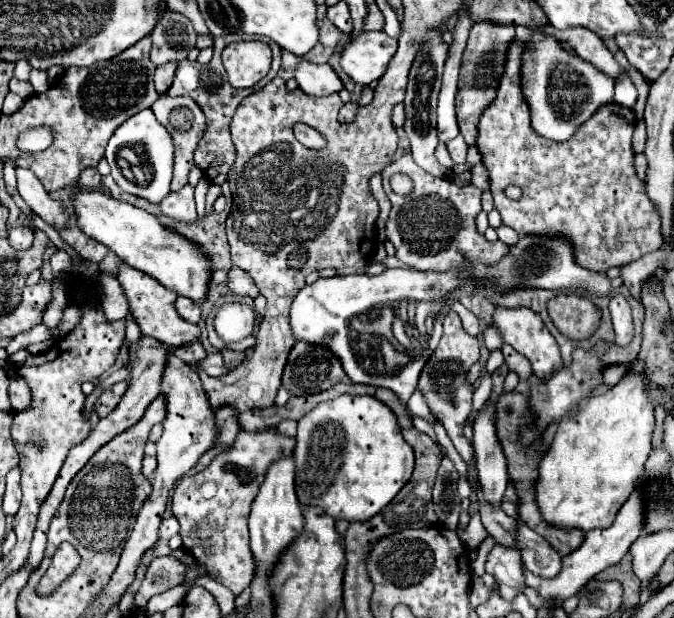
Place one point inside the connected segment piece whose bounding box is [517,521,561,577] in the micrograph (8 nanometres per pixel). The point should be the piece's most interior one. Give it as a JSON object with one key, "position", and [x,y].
{"position":[539,556]}

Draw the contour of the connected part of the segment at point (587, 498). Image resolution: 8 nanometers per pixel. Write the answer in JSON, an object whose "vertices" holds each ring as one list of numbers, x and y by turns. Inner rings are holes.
{"vertices":[[641,365,635,367,607,393,585,399,573,419,561,419,553,443,539,463,539,477,535,481,535,501,543,519,549,525,569,531,607,529,613,523,621,505,635,491,635,485,643,475,643,465,651,453,651,435,655,427,653,405,645,395,641,369]]}

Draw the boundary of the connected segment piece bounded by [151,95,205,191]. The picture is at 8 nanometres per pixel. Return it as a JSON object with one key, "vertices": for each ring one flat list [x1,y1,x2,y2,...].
{"vertices":[[161,95,151,109,175,141,175,171,171,189,177,191,187,183,189,169,193,167,193,151,205,133,205,115,189,97]]}

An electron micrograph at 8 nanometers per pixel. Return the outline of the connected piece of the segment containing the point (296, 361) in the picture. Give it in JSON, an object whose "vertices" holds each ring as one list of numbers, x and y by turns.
{"vertices":[[297,341,283,369,283,387,291,395,315,395,335,383,351,383,341,361,327,347,313,347]]}

